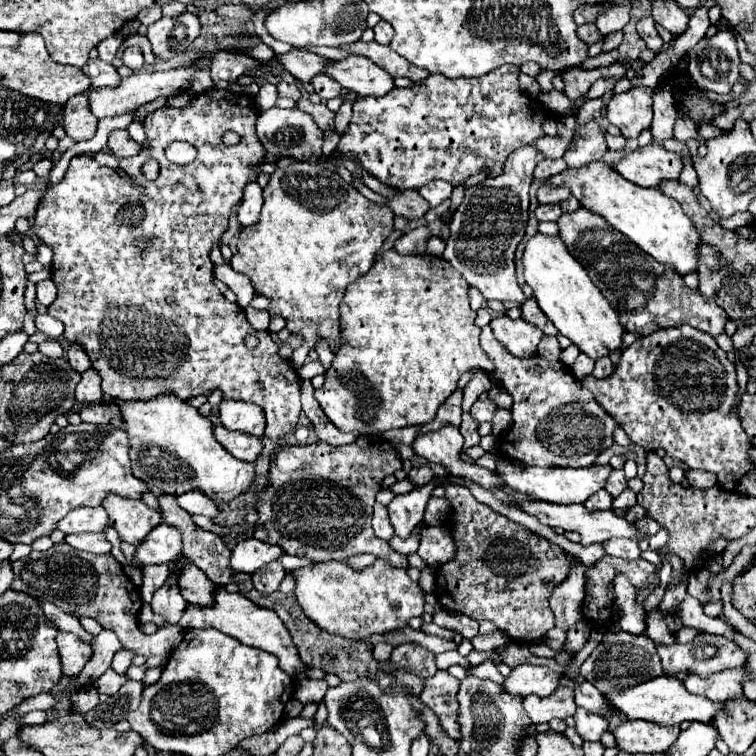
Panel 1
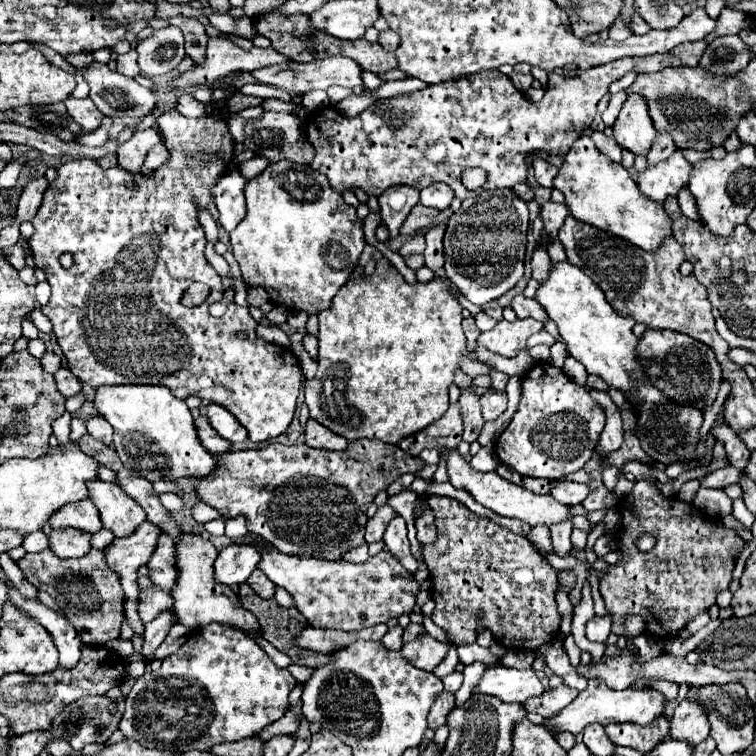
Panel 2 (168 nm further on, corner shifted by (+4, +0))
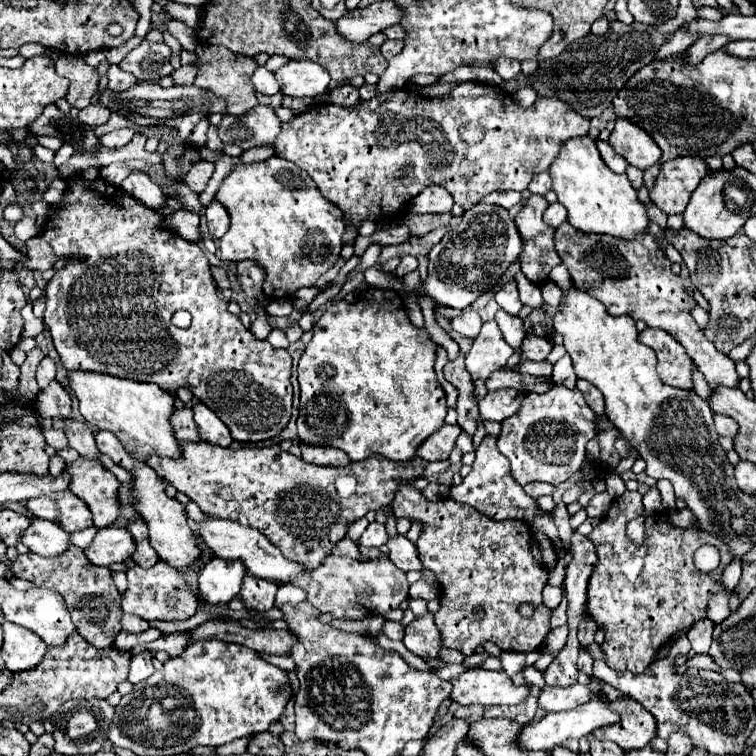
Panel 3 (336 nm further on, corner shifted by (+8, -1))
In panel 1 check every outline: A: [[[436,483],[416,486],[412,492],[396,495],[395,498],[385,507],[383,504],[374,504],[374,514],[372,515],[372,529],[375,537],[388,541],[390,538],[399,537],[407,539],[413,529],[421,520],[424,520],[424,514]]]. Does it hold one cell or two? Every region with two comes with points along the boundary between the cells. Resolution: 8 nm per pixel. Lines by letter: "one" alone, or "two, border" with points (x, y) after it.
A: two, border (387, 507), (387, 516), (394, 535)

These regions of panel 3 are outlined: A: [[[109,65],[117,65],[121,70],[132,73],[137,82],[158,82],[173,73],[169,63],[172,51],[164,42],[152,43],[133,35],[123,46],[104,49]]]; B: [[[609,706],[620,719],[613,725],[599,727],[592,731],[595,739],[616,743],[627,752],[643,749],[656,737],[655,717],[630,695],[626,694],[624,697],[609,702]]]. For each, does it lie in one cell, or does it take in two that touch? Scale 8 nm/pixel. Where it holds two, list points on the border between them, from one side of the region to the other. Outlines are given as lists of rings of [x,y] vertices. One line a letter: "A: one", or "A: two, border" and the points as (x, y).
A: two, border (143, 40), (129, 52), (118, 65)
B: one

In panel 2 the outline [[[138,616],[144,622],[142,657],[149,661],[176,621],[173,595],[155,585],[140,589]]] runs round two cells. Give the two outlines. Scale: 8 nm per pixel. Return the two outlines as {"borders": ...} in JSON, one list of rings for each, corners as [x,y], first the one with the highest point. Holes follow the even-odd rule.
{"borders":[[[[152,585],[148,589],[140,589],[138,595],[138,616],[147,623],[158,617],[163,610],[174,609],[174,599],[171,592]]],[[[166,609],[151,622],[144,623],[143,640],[145,641],[142,648],[142,657],[146,661],[152,660],[155,649],[158,649],[159,645],[165,640],[175,621],[174,609]]]]}

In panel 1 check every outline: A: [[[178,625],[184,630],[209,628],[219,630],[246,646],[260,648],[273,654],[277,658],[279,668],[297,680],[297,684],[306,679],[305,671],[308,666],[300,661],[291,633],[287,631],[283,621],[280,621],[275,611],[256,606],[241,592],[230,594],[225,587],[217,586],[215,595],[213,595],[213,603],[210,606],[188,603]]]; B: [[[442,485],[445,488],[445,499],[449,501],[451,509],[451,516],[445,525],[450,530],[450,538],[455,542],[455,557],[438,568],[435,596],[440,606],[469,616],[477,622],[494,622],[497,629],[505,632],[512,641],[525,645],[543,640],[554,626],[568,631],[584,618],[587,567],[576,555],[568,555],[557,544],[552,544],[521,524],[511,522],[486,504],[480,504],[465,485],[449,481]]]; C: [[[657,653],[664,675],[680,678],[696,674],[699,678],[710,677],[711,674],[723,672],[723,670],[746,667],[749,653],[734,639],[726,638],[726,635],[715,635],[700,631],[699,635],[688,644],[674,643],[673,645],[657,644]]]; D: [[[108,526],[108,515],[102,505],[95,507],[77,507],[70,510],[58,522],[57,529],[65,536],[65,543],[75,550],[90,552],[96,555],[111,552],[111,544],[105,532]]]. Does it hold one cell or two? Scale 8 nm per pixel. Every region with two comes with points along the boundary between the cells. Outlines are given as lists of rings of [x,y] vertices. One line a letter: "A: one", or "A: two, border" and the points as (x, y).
A: one
B: two, border (571, 556), (566, 577), (551, 591), (549, 597), (549, 607), (555, 625)
C: one
D: two, border (102, 531), (69, 533), (67, 535)

